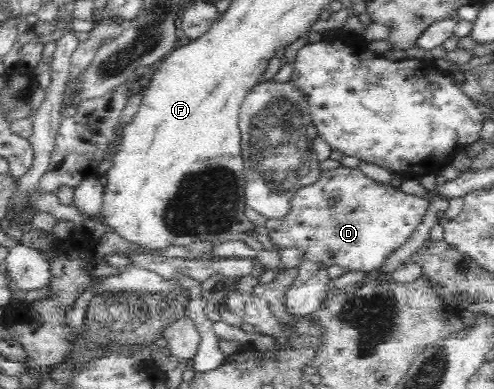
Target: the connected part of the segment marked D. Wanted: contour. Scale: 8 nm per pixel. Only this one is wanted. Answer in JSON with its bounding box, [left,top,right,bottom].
[265,166,429,273]

